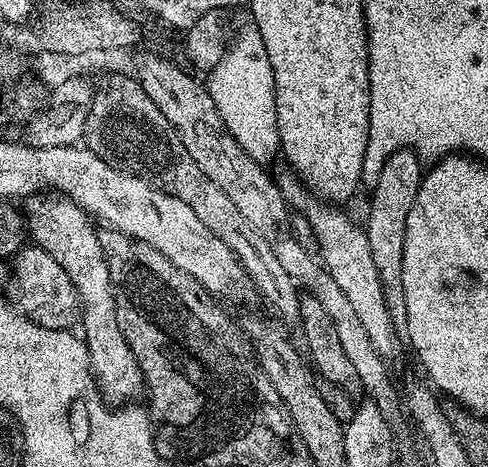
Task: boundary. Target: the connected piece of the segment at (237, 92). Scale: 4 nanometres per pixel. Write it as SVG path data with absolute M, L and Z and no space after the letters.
M246 20L239 28L238 35L235 38L233 35L226 55L214 70L209 71L208 78L208 89L216 104L216 112L220 112L220 120L236 144L240 144L240 148L244 148L244 152L259 164L267 164L274 157L277 159L280 147L272 64L268 60L264 40L253 21Z

